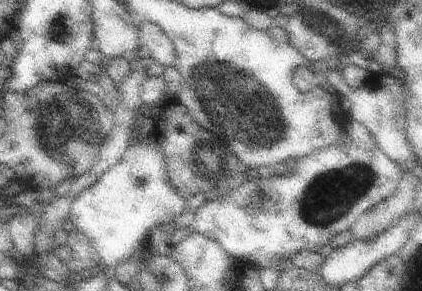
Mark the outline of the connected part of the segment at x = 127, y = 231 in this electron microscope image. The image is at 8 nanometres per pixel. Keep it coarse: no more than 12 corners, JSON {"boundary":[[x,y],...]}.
{"boundary":[[152,136],[72,198],[112,272],[186,210]]}

